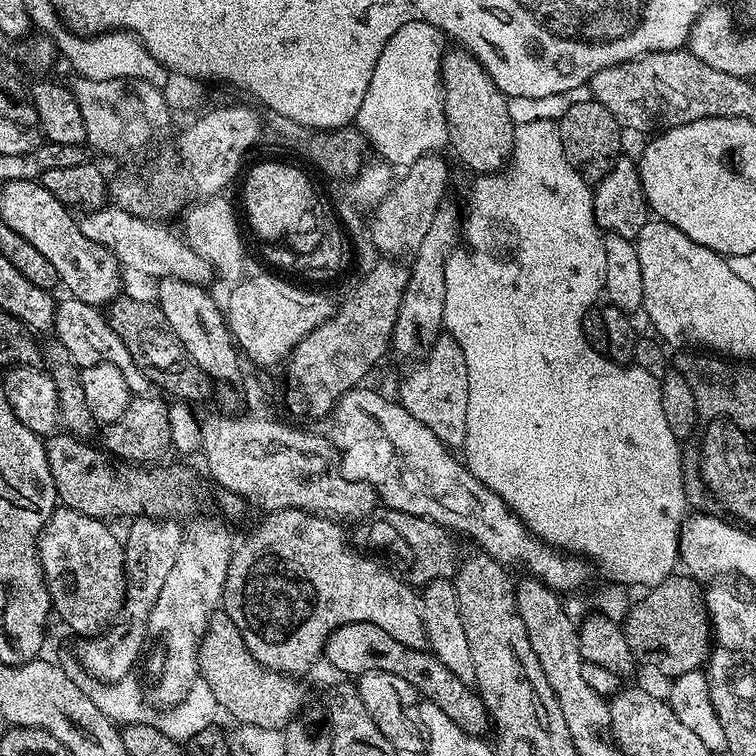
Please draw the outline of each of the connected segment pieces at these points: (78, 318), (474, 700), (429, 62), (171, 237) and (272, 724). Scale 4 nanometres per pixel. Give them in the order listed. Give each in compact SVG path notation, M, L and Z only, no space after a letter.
M64 298L56 306L56 323L54 325L55 339L68 351L68 357L77 369L83 370L90 366L105 364L106 366L118 366L122 378L126 378L126 386L133 396L147 396L150 392L150 381L146 373L134 362L130 350L126 350L122 338L114 334L114 330L108 325L108 317L99 307L86 304L81 300Z
M350 622L334 630L324 643L323 659L344 672L348 678L359 678L370 670L386 670L386 674L398 674L398 678L406 678L406 682L410 682L410 686L414 686L427 703L438 706L446 718L450 718L471 736L480 736L487 728L489 731L488 707L479 694L451 673L431 651L402 646L402 642L390 638L382 626L374 626L374 622Z
M406 22L386 42L382 54L378 54L378 66L374 66L374 78L366 89L366 98L358 110L354 124L365 141L377 152L377 157L389 165L407 166L418 162L423 156L430 156L441 151L440 147L448 144L448 123L444 113L444 85L440 82L440 63L444 61L446 40L440 29L430 22Z
M119 206L95 208L93 212L84 212L78 220L82 234L98 246L106 246L116 256L121 269L137 272L140 276L185 280L201 286L211 285L214 280L212 267L188 245L179 235L176 236L160 224L148 224L145 217L136 216Z
M224 611L212 613L208 623L208 633L202 638L198 650L199 679L210 686L210 694L214 694L217 705L224 708L237 720L240 726L262 727L284 730L304 708L304 688L295 676L287 676L284 672L274 672L262 666L246 650L246 642L242 634L238 634L238 626L230 622Z

